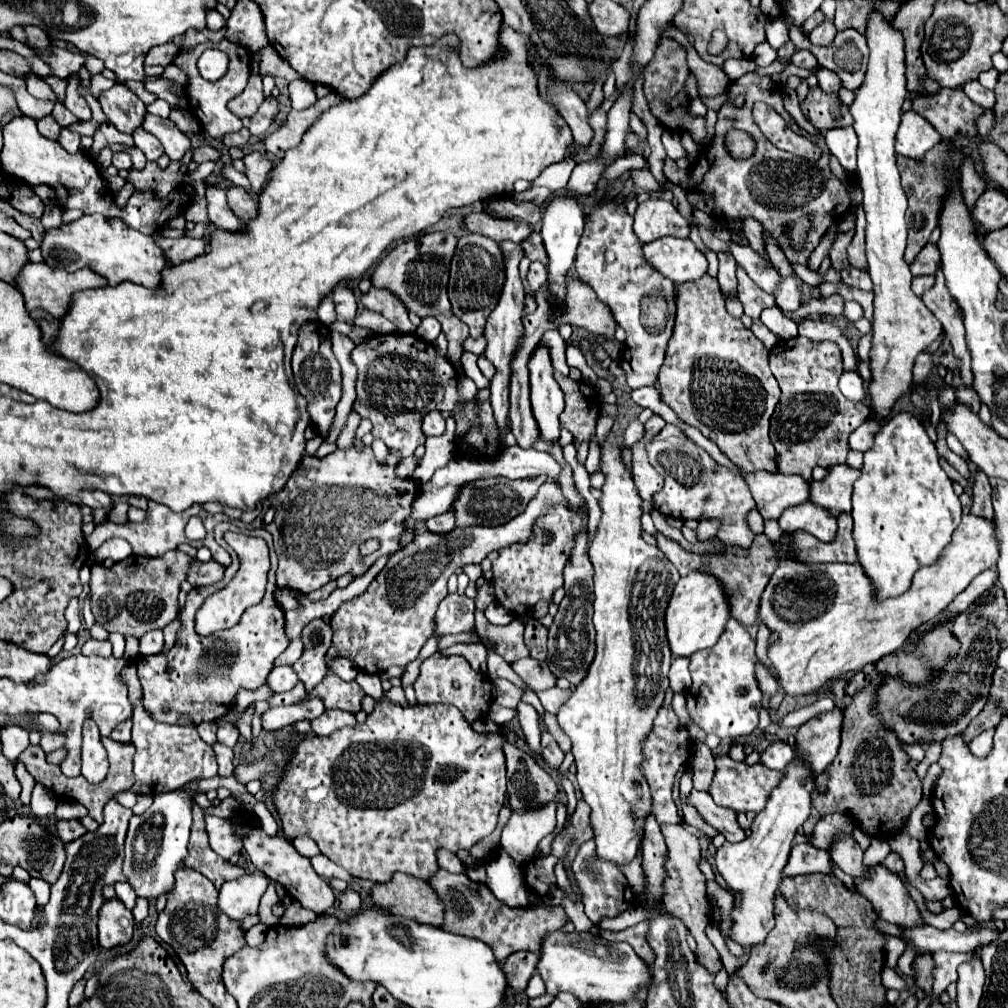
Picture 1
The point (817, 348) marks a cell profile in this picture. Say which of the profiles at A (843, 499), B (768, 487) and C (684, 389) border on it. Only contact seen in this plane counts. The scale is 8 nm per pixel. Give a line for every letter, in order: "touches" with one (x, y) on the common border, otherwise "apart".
A: touches (836, 465)
B: touches (795, 474)
C: touches (773, 411)

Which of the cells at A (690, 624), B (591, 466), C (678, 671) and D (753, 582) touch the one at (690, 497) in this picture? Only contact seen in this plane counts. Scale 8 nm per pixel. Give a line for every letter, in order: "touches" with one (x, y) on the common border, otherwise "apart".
A: apart
B: apart
C: apart
D: touches (739, 546)

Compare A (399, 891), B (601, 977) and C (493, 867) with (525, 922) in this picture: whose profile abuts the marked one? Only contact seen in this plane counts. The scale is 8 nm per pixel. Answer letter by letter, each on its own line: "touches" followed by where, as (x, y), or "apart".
A: touches (441, 901)
B: touches (544, 937)
C: touches (500, 899)

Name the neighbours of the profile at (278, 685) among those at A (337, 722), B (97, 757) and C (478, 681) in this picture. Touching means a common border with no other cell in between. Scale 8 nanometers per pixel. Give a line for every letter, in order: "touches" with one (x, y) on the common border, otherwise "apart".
A: apart
B: apart
C: apart

